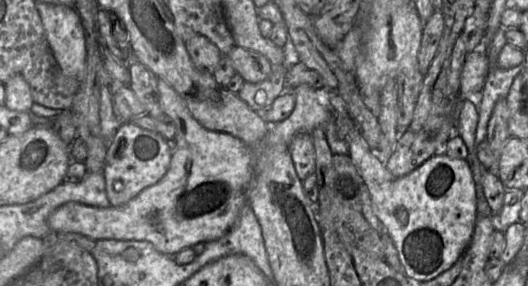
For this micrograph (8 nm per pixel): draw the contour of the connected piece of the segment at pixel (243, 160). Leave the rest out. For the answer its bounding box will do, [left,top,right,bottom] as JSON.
[48,78,335,256]

